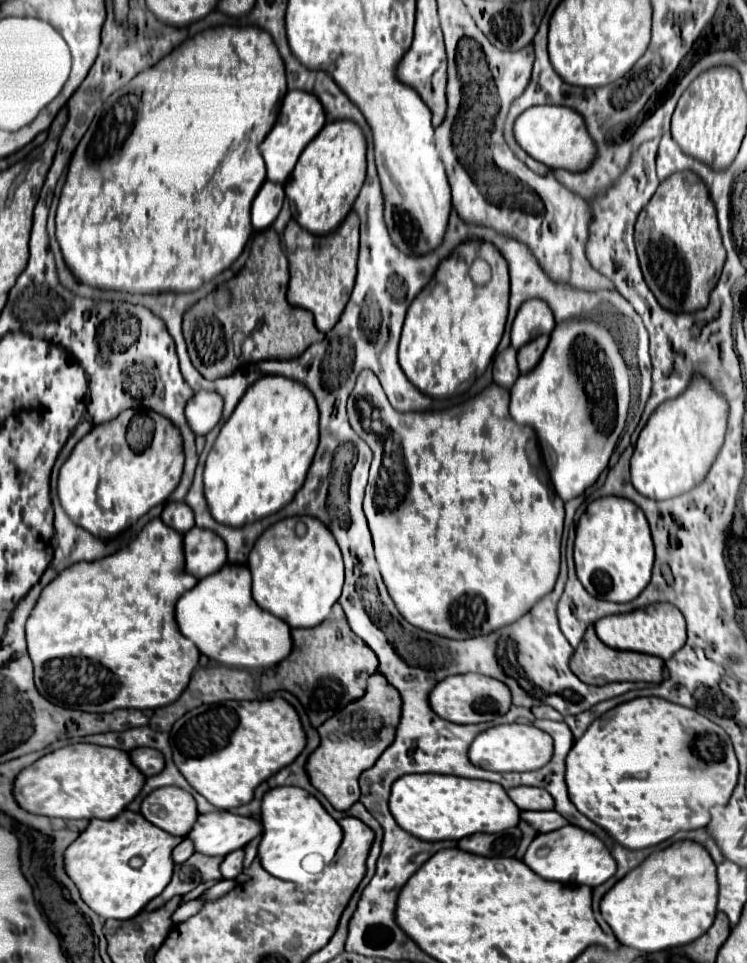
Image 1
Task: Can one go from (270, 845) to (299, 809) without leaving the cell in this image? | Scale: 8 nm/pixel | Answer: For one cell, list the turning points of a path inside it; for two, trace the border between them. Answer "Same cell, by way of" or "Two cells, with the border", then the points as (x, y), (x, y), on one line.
Same cell, by way of (287, 826)

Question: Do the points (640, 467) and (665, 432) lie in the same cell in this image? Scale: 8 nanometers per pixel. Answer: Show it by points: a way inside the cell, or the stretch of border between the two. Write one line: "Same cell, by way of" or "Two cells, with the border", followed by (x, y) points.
Same cell, by way of (650, 455)

